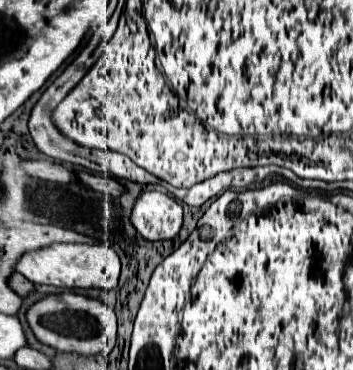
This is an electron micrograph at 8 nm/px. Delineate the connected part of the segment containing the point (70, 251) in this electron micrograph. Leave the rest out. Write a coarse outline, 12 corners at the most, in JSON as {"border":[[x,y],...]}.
{"border":[[54,244],[24,254],[16,272],[34,284],[114,290],[112,248]]}

